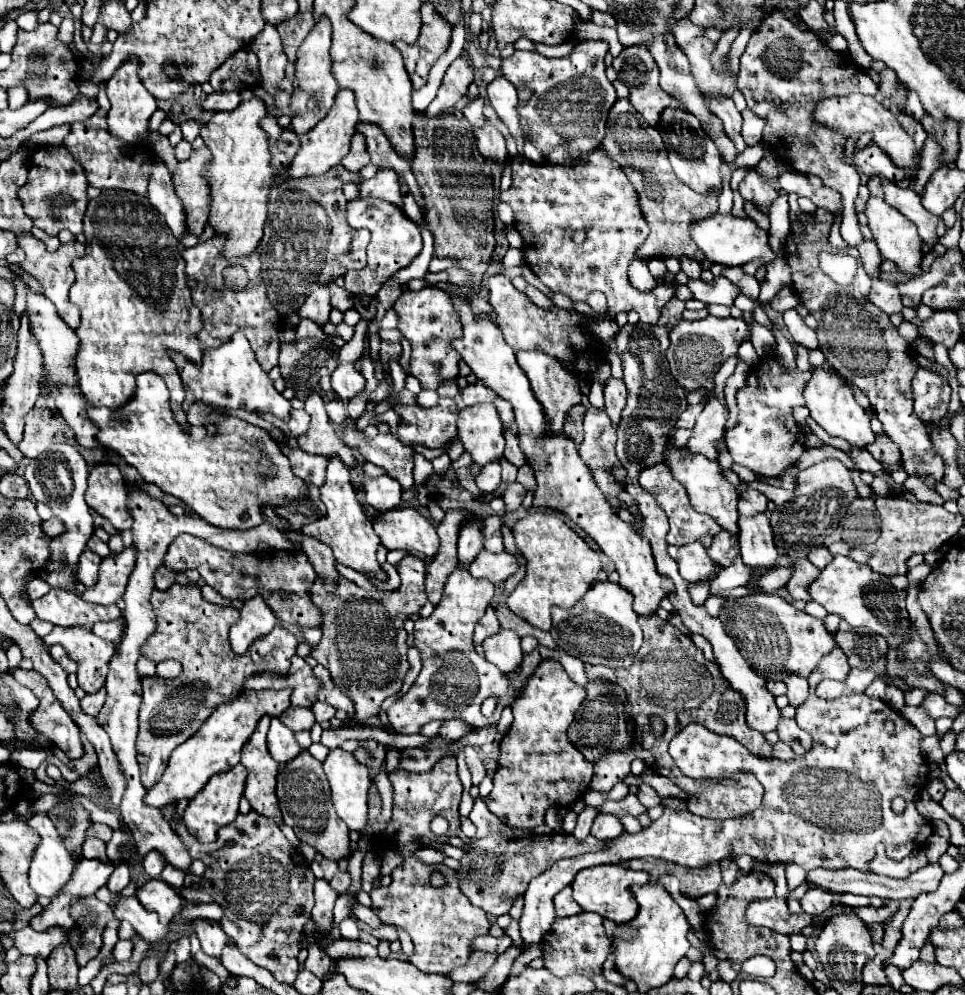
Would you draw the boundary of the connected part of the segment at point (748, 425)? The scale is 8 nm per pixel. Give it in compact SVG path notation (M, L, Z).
M765 359L759 367L753 367L749 373L749 385L737 391L739 421L733 429L727 429L727 447L735 463L745 465L751 471L757 471L765 477L777 477L787 467L791 467L801 453L803 433L795 425L789 411L793 407L805 405L803 389L811 377L807 371L785 371L777 361Z

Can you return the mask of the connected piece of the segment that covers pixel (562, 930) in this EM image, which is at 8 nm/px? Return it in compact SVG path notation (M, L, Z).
M577 913L571 917L557 917L551 929L545 933L541 941L543 963L555 977L567 977L573 973L593 977L603 969L605 959L611 953L611 941L603 927L603 917L599 913Z

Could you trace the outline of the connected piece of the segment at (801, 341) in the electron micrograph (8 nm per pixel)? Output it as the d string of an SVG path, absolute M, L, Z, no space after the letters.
M795 309L785 311L785 325L795 341L795 345L803 345L807 349L815 349L817 347L817 335L813 329L809 329L803 319L797 315Z

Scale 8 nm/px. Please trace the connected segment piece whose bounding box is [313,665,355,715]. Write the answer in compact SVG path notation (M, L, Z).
M317 665L313 669L315 677L319 677L323 681L323 689L319 691L319 701L327 701L329 705L333 705L335 709L343 709L347 715L353 715L355 713L355 707L353 707L353 701L339 689L335 687L329 671L323 667L323 665Z

